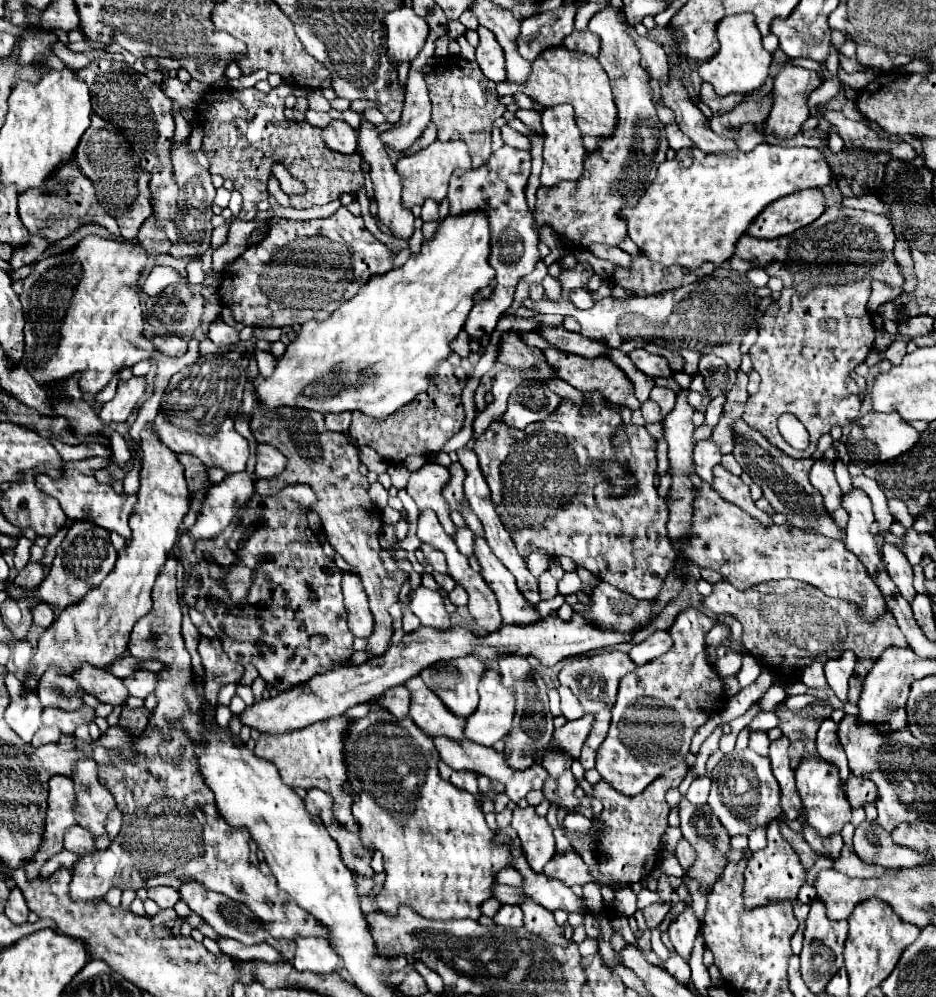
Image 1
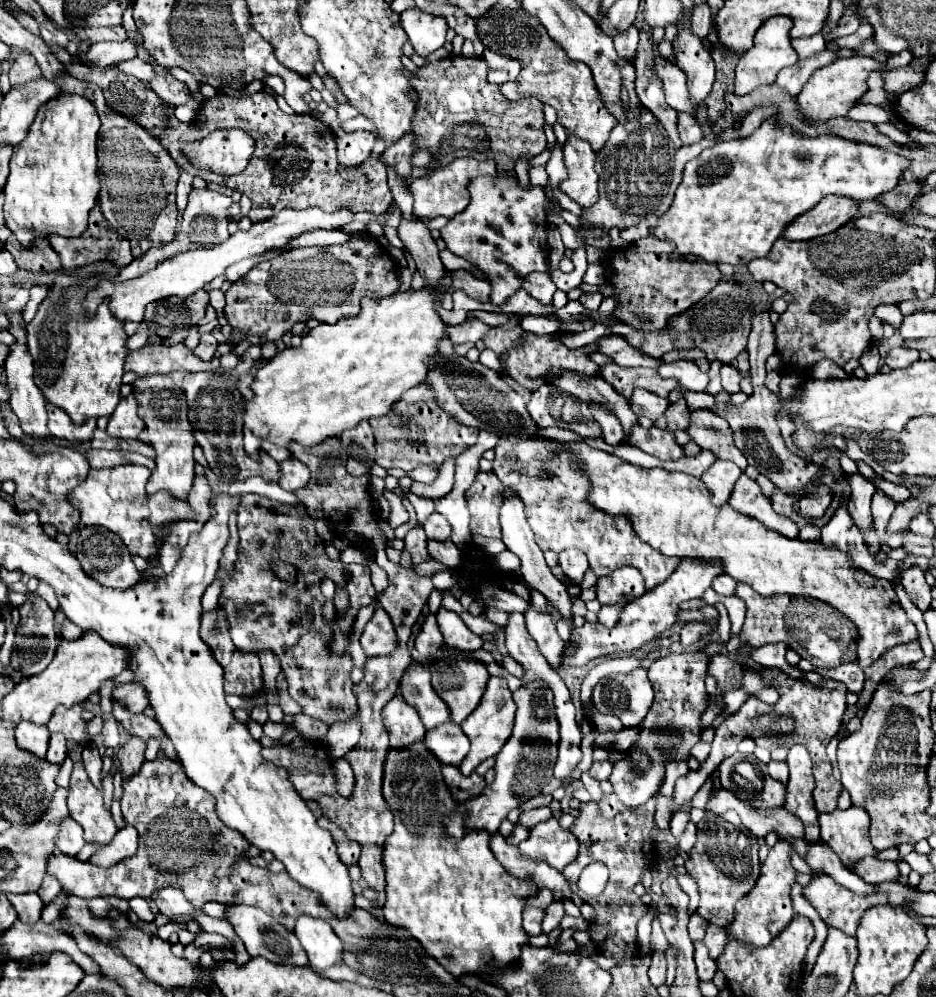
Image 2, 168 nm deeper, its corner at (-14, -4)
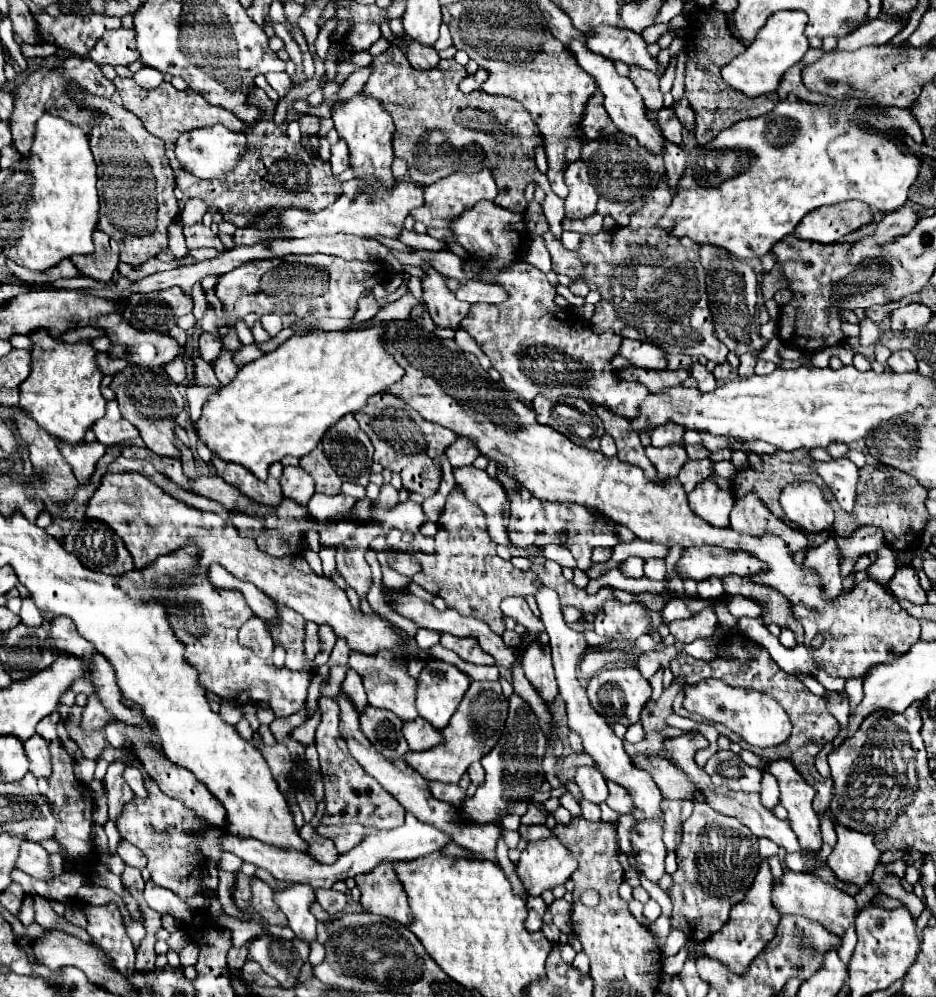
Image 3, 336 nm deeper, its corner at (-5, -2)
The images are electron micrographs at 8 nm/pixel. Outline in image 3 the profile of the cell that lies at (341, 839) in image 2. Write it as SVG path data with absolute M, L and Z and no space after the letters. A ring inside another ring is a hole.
M304 823L304 827L300 829L300 835L302 835L302 839L306 839L308 845L310 845L308 853L310 853L312 857L316 857L318 861L322 861L322 863L334 863L334 861L338 859L340 853L336 851L334 841L332 841L332 839L326 839L326 837L320 837L310 823Z

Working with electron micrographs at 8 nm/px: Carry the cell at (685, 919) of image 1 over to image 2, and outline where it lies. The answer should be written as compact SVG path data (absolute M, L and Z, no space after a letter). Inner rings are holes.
M699 941L695 943L695 963L697 963L699 981L711 981L715 975L715 961L709 957L707 947Z

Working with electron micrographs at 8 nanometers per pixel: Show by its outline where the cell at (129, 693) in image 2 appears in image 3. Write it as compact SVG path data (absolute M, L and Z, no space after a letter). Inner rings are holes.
M98 695L88 697L88 705L82 713L82 727L88 731L104 729L104 725L110 723L110 715L106 713L106 707L102 705L102 699Z

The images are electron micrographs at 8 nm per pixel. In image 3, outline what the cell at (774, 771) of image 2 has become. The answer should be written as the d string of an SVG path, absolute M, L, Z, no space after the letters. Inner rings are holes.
M764 771L764 775L762 775L762 793L760 793L760 797L762 797L762 805L768 807L768 809L772 809L778 803L778 781L768 771Z

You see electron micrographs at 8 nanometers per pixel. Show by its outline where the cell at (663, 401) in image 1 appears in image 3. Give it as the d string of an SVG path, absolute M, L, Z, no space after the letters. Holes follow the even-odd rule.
M658 425L658 429L654 429L654 433L650 433L652 437L652 445L654 447L664 447L670 443L682 443L682 425Z

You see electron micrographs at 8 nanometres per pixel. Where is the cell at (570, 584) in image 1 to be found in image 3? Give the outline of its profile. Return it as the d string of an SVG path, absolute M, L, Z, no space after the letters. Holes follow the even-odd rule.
M628 557L624 563L620 563L620 573L624 577L634 577L634 579L640 579L644 573L642 573L642 565L644 565L644 559L640 557Z

